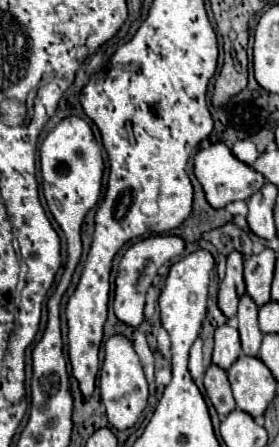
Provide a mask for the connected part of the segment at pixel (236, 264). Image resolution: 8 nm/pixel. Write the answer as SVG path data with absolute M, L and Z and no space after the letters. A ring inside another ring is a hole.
M233 252L227 256L227 272L219 284L219 296L217 296L219 310L223 312L225 318L233 318L237 314L237 304L243 294L245 294L243 260L239 252Z

